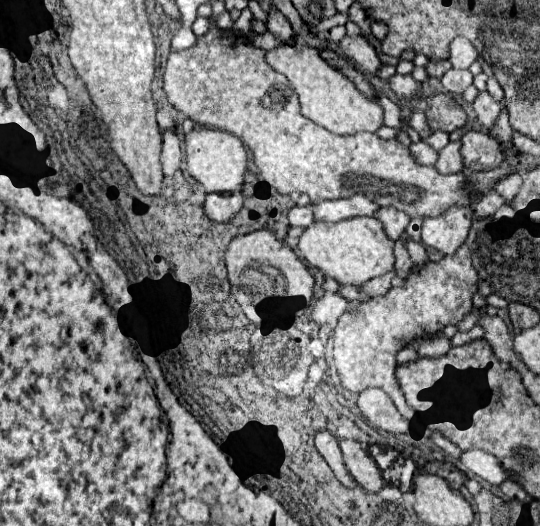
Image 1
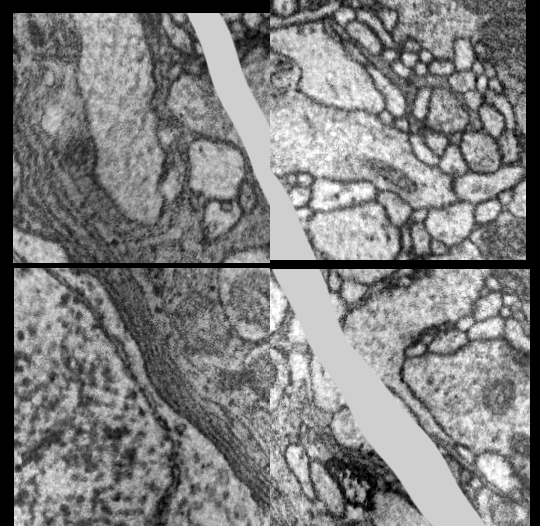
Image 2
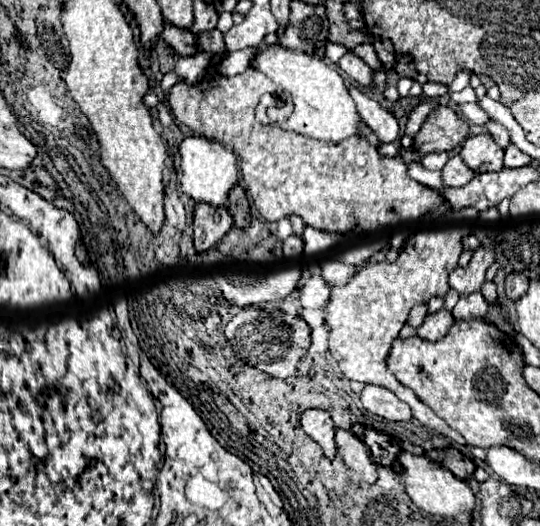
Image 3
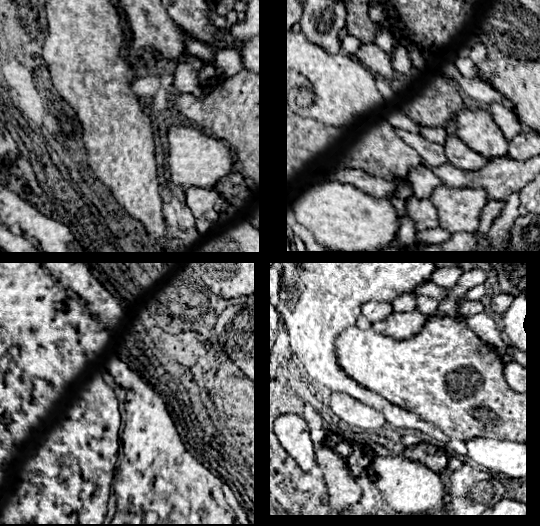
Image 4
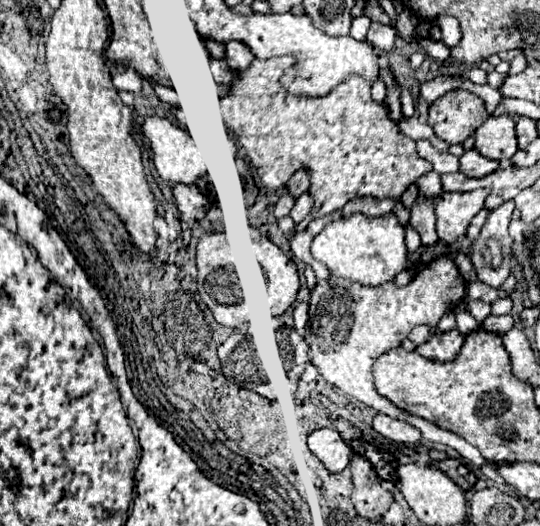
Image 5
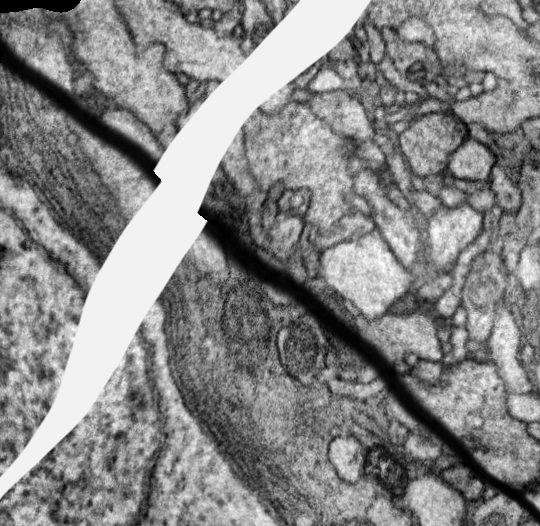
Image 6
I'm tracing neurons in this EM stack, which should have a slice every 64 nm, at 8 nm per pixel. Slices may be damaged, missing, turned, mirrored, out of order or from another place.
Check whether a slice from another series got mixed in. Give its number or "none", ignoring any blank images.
none

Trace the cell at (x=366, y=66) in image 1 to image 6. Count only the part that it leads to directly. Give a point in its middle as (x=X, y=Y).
(x=348, y=69)

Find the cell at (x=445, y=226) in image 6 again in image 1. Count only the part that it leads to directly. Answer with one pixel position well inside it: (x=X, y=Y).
(x=448, y=233)

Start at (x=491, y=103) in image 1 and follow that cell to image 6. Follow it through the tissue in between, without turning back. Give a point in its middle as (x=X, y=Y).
(x=508, y=196)

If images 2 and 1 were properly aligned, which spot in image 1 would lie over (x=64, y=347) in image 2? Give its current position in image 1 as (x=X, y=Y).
(x=67, y=328)

